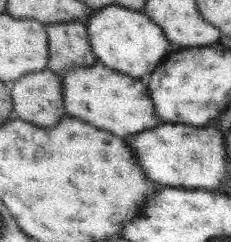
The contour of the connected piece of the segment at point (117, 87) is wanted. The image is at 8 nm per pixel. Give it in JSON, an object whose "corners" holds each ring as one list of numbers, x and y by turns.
{"corners":[[97,61,95,65,78,65,61,74,65,111,93,127,113,132,126,139,161,123,148,92,146,79,137,79,111,69]]}

